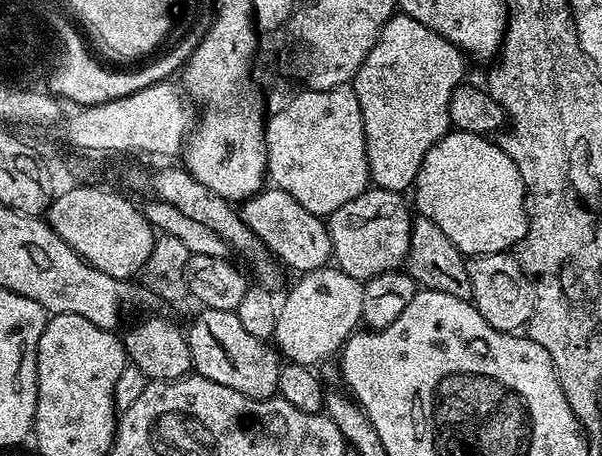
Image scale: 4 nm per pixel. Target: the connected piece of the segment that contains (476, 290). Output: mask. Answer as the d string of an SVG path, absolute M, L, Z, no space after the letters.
M496 252L474 256L468 261L471 278L471 302L487 318L491 326L500 332L516 333L528 325L533 316L535 297L533 284L526 278L525 271L516 255L509 252Z

